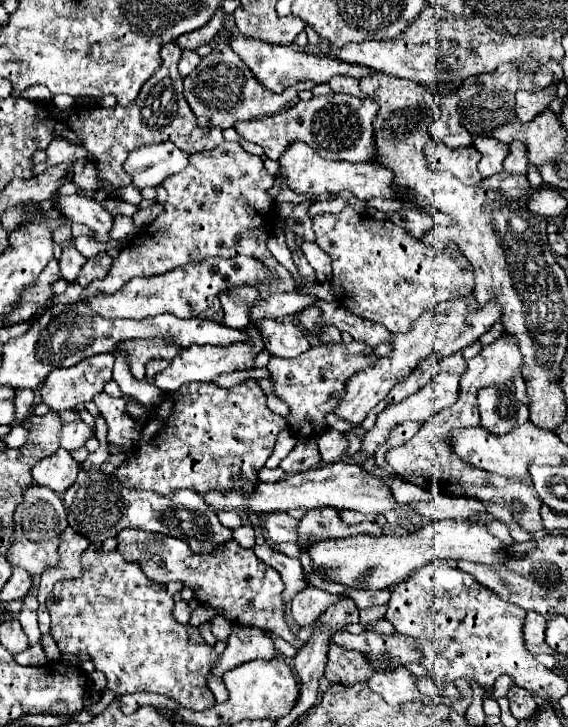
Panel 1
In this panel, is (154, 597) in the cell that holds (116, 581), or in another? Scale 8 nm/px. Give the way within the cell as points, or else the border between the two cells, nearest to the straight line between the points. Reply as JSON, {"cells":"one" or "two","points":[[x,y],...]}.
{"cells":"one","points":[[130,581],[133,593]]}

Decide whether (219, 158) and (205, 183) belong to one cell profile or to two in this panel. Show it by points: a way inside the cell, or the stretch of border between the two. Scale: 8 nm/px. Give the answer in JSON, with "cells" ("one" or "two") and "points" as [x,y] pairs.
{"cells":"one","points":[[214,173]]}

